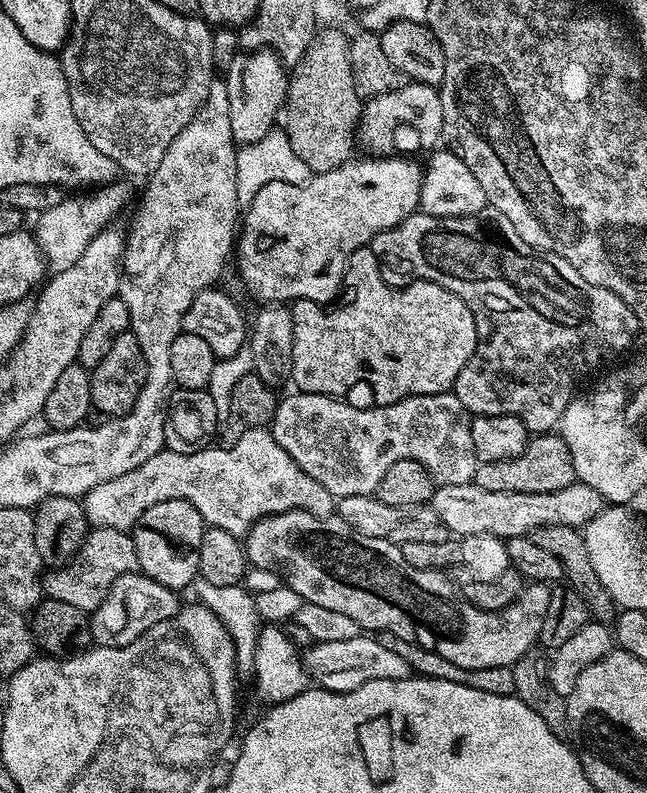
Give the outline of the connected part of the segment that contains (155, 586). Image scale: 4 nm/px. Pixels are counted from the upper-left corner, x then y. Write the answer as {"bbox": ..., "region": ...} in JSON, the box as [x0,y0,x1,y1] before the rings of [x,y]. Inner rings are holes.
{"bbox":[90,570,182,648],"region":[[[139,570],[122,574],[122,578],[114,582],[102,606],[98,606],[98,610],[90,614],[93,641],[102,648],[121,648],[134,642],[139,636],[146,634],[146,630],[150,630],[158,622],[170,619],[174,613],[180,611],[182,600],[176,596],[179,595],[173,589],[154,582]]]}

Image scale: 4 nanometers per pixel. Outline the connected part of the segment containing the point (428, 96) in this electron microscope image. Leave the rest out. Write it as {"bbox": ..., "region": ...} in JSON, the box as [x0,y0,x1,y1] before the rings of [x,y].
{"bbox":[358,82,442,156],"region":[[[408,82],[396,92],[371,97],[360,113],[358,144],[372,156],[427,153],[437,147],[441,136],[442,102],[439,91],[430,84]]]}

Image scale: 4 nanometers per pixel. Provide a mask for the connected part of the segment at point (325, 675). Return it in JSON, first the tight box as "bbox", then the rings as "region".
{"bbox":[302,634,414,692],"region":[[[372,634],[346,638],[346,642],[313,643],[303,649],[302,659],[309,681],[317,688],[325,688],[327,692],[358,690],[358,686],[371,680],[407,680],[414,672],[402,654],[394,654],[394,650],[380,645]]]}

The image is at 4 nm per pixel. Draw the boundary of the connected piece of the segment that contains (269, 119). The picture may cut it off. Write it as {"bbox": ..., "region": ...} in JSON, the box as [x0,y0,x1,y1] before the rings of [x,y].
{"bbox":[226,49,290,144],"region":[[[261,49],[247,53],[238,74],[238,83],[226,82],[229,98],[230,126],[235,143],[252,144],[260,141],[266,133],[273,131],[274,120],[285,107],[290,79],[285,64],[275,52]]]}

